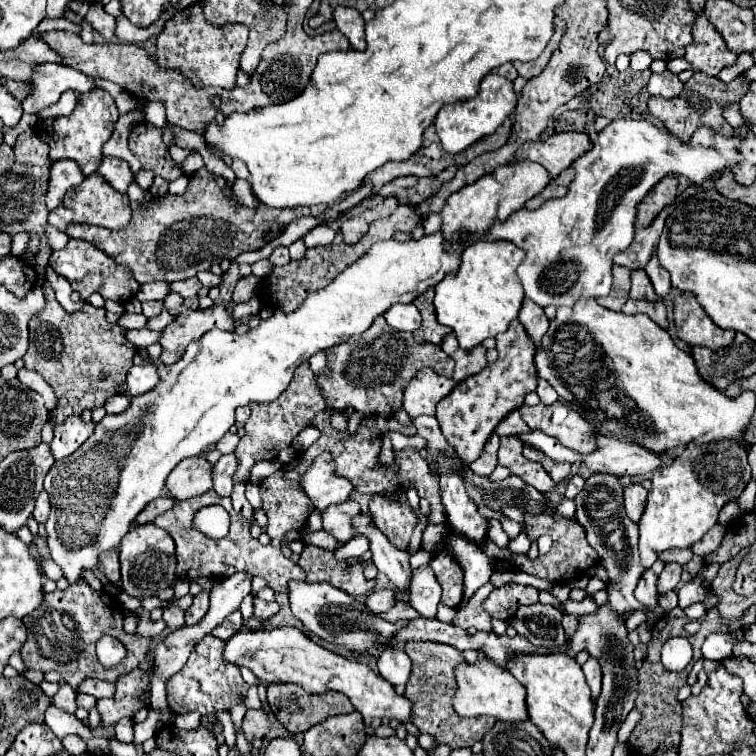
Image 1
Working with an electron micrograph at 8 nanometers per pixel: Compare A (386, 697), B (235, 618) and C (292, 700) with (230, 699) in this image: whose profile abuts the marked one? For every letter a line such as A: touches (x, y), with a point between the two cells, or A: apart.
A: touches (225, 659)
B: touches (217, 637)
C: apart

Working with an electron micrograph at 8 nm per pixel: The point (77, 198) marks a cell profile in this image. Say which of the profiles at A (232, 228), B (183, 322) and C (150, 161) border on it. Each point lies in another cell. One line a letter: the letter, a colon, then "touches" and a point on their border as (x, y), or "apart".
A: touches (99, 225)
B: apart
C: apart

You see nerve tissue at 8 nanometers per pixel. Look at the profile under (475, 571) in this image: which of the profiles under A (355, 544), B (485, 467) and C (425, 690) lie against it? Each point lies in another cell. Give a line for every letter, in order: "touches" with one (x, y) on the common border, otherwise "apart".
A: apart
B: apart
C: apart

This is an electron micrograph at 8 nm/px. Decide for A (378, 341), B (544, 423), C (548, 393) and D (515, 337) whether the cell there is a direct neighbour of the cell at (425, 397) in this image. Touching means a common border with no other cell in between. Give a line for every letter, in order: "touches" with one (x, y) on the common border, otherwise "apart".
A: touches (415, 375)
B: apart
C: apart
D: touches (443, 399)

